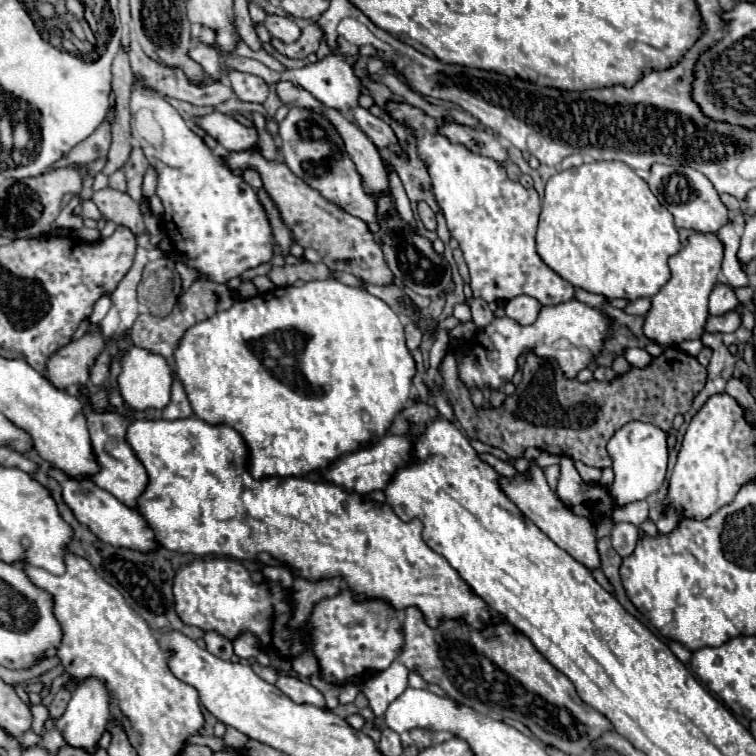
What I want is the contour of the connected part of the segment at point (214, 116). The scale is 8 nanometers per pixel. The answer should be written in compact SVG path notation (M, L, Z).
M218 110L198 116L194 120L208 136L212 136L218 144L222 144L228 152L240 152L250 150L256 146L256 128L246 128L240 122L236 122L232 116L222 114Z

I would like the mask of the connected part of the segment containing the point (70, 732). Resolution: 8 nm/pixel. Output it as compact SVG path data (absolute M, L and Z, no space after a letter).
M88 678L76 686L72 700L60 720L60 734L64 738L78 738L80 750L94 754L98 740L106 730L110 716L110 700L102 682Z

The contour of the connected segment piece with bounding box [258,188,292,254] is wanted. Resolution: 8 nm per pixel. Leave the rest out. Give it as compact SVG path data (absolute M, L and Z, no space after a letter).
M260 188L260 190L258 190L258 198L260 198L260 204L262 204L264 210L266 210L266 216L268 216L268 222L270 222L270 226L272 226L276 244L282 248L284 254L288 254L288 248L290 248L290 244L292 244L292 232L290 232L290 230L286 228L286 224L282 222L280 214L278 214L276 206L272 204L270 196L266 194L266 190Z

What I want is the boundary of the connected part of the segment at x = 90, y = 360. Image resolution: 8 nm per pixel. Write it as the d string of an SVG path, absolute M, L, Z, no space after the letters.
M96 330L84 334L80 340L66 344L62 350L50 356L46 364L46 378L58 388L88 384L88 368L94 364L98 352L104 348L106 338Z

